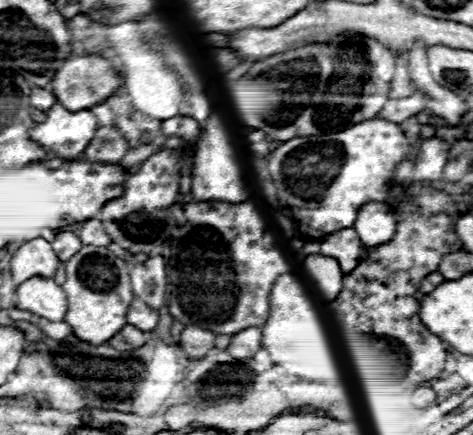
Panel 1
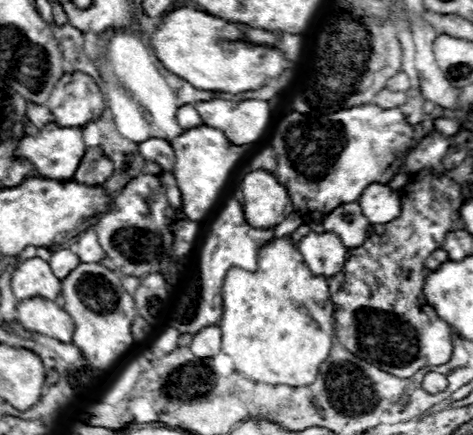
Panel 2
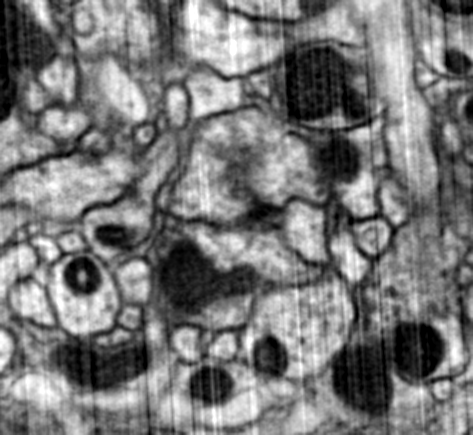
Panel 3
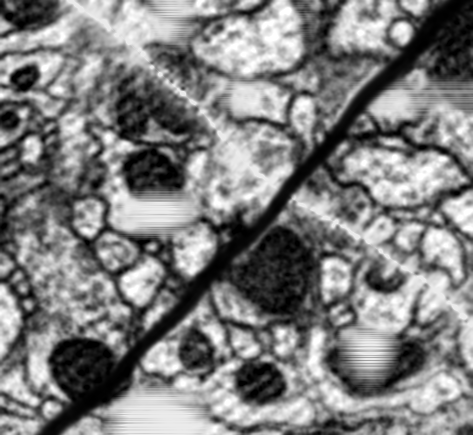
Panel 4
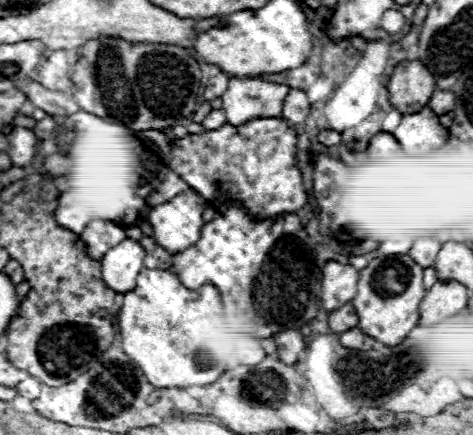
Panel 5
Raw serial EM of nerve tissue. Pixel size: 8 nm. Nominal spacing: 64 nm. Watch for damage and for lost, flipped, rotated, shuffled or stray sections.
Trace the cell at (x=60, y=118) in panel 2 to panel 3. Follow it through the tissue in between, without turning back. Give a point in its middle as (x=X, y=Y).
(x=60, y=78)

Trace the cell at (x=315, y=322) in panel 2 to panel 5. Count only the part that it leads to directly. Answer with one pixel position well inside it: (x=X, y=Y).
(x=179, y=337)

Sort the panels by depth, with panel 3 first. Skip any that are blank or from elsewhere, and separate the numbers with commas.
3, 4, 5, 1, 2

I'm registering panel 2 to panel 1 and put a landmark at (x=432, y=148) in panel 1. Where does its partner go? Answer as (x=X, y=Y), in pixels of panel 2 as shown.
(x=434, y=134)

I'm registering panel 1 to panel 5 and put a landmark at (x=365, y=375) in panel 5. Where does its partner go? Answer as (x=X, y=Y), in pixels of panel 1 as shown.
(x=117, y=371)

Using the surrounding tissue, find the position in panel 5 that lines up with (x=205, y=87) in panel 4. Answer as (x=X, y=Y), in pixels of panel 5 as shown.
(x=204, y=83)

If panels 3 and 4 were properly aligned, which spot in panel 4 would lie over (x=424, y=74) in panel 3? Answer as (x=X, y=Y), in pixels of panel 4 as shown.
(x=61, y=86)

